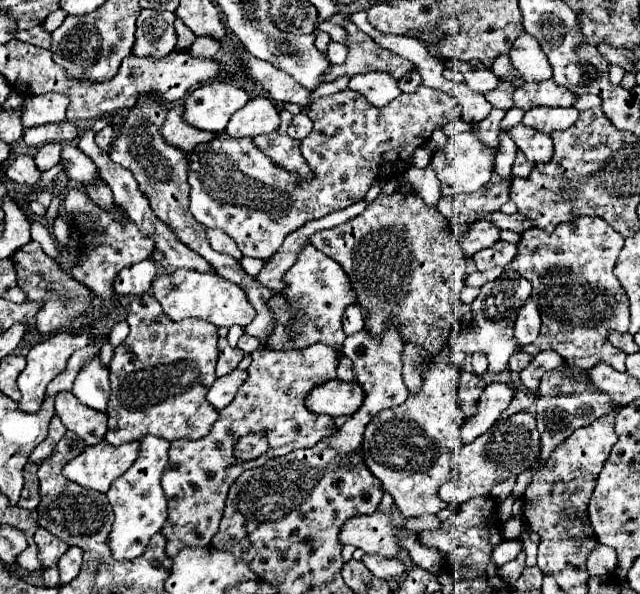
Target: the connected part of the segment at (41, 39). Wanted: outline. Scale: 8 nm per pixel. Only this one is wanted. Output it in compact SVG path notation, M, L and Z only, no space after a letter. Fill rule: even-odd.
M42 25L26 29L26 31L18 31L16 39L24 41L24 43L30 43L30 45L36 45L36 47L50 49L50 33Z

